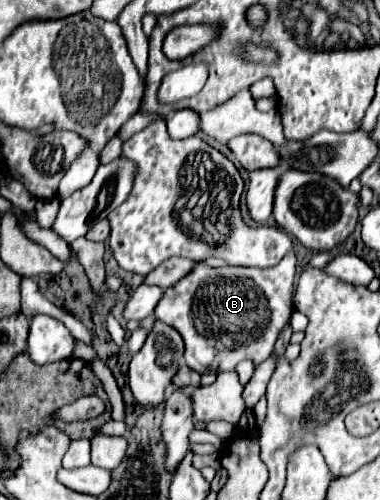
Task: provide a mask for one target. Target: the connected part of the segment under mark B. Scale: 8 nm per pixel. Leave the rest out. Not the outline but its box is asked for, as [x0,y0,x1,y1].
[155,251,295,375]

